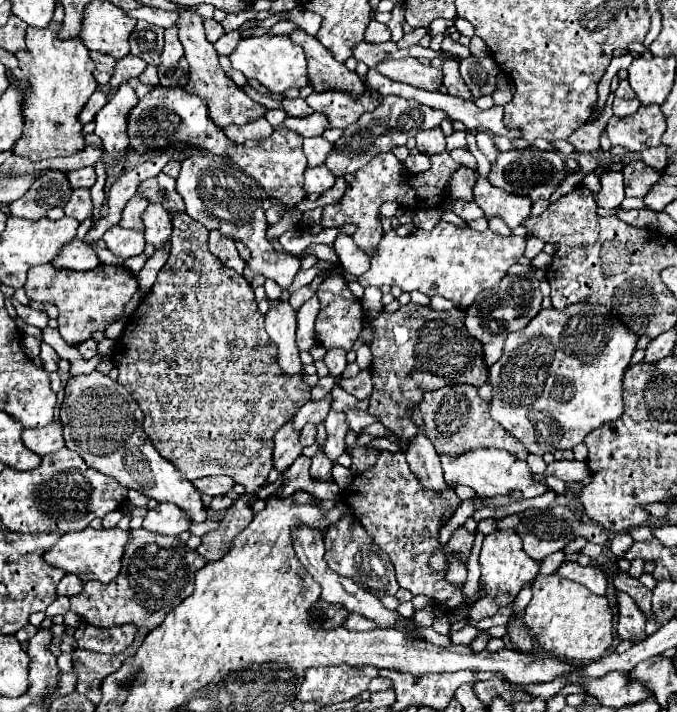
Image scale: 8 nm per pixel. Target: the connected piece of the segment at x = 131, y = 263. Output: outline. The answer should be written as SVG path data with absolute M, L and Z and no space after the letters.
M142 253L141 255L126 259L123 263L123 266L126 269L129 269L129 271L131 271L131 273L134 275L137 275L139 271L144 267L146 261L147 256Z

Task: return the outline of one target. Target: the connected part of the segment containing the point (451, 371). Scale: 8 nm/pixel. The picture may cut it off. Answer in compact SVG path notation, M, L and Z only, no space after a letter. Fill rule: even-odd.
M415 303L403 305L395 313L381 311L379 317L371 319L373 329L371 341L371 375L373 375L373 393L369 413L379 417L385 429L391 429L397 437L413 439L417 427L409 419L407 411L411 405L417 405L425 391L435 391L445 385L469 383L481 387L487 381L487 369L483 367L483 347L471 337L463 325L465 311L435 311L429 307L419 307Z

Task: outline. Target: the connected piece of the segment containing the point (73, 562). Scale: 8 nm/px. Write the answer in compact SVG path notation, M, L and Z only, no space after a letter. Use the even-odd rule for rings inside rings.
M85 527L83 531L65 533L59 539L59 543L55 543L55 547L45 553L45 561L51 563L53 567L61 567L63 571L77 575L83 581L95 579L101 583L111 583L119 575L121 559L129 539L131 539L129 531L123 531L119 527L99 529L99 531L95 531L93 527Z

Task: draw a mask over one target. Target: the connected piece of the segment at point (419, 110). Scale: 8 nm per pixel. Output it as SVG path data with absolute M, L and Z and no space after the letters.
M383 97L379 107L363 113L363 117L349 125L341 139L335 143L333 153L327 157L325 165L331 169L335 177L343 177L349 173L359 171L363 165L367 165L377 153L391 151L397 145L405 145L407 139L415 137L417 131L421 129L433 129L441 125L441 121L447 119L445 113L439 113L439 109L431 109L425 105L419 105L413 99L403 99L403 97Z

